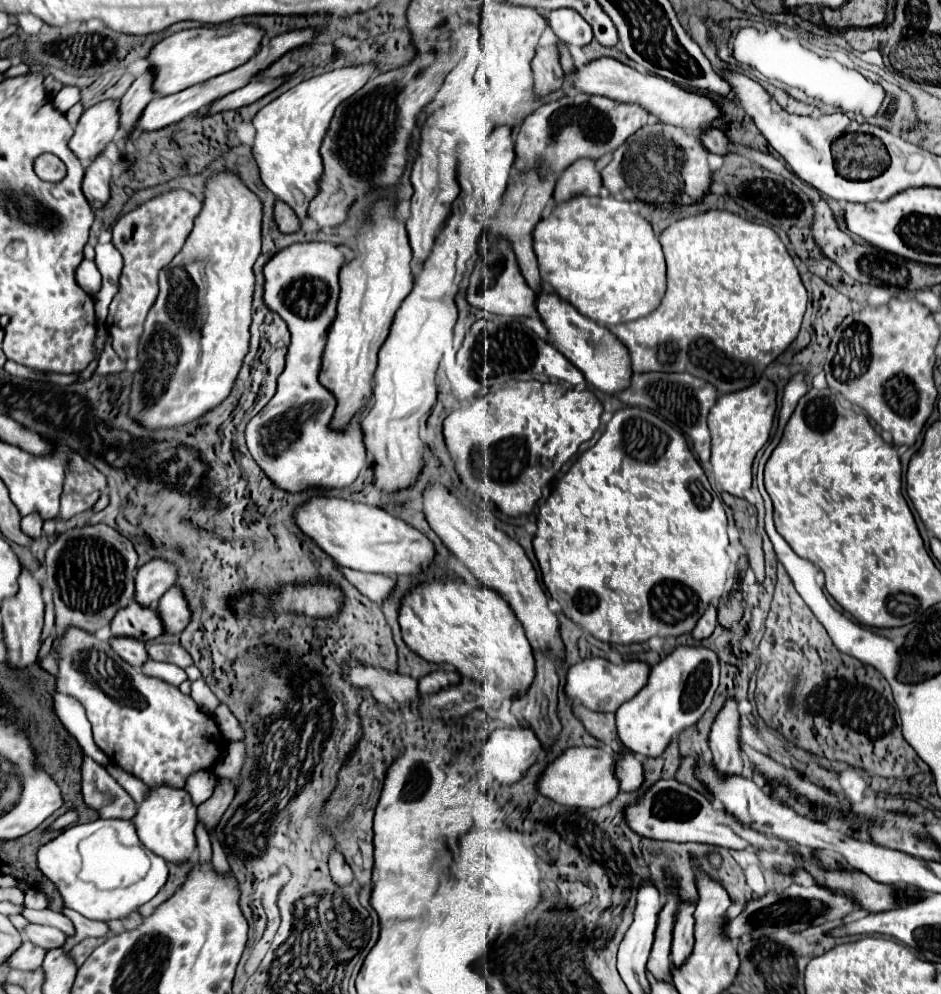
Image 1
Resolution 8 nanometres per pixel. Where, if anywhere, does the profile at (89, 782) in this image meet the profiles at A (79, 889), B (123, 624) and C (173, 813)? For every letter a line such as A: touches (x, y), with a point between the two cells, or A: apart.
A: touches (115, 818)
B: apart
C: touches (135, 811)

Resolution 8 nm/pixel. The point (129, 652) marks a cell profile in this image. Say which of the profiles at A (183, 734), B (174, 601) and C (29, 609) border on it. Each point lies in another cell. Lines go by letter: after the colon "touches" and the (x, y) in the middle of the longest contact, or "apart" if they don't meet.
A: touches (124, 660)
B: apart
C: apart

